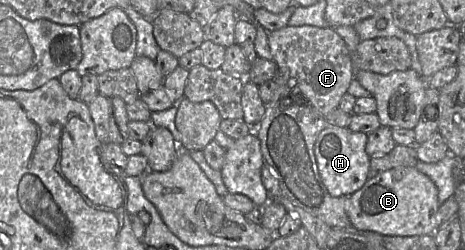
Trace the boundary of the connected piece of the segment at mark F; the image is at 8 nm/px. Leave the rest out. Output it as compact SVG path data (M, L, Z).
M311 25L285 26L268 32L271 59L280 73L287 73L294 86L308 99L306 106L323 116L338 108L347 92L355 71L350 52L341 36L332 27L320 28Z

